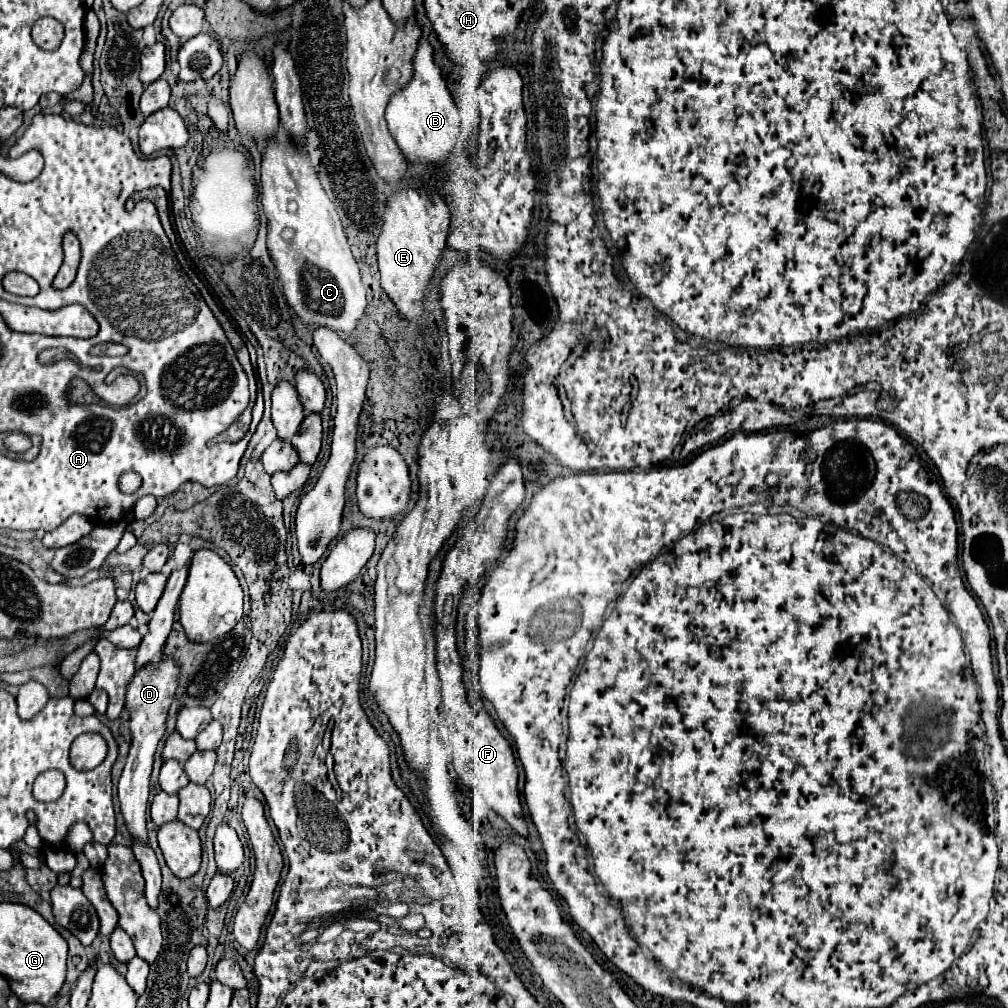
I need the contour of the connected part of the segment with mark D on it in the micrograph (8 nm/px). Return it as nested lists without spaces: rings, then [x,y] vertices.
[[[154,660],[146,666],[146,670],[140,670],[134,674],[132,682],[128,684],[126,692],[126,706],[130,710],[130,730],[132,730],[132,748],[124,766],[124,772],[120,776],[118,784],[118,798],[120,798],[120,810],[124,814],[126,828],[132,836],[132,840],[148,846],[148,832],[146,832],[146,806],[148,806],[148,778],[152,772],[152,760],[158,740],[162,738],[166,730],[166,714],[168,706],[172,702],[172,694],[176,690],[178,680],[178,668],[172,660]]]

